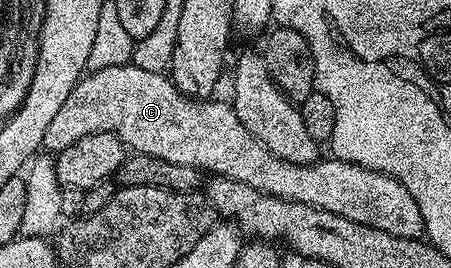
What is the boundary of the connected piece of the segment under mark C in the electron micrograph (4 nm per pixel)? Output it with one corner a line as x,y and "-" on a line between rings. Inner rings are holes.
133,62
108,66
107,69
98,69
79,79
74,89
68,94
68,98
64,98
64,106
60,106
52,122
48,122
48,130
44,130
42,148
50,151
51,154
57,154
63,152
68,146
72,146
72,142
80,142
80,138
93,132
115,132
127,149
135,153
152,158
164,158
164,162
180,162
186,166
207,165
210,174
227,176
236,182
244,182
270,196
304,202
308,206
316,206
320,210
340,214
352,222
360,222
364,226
372,226
388,234
401,232
400,238
416,240
424,226
420,206
416,198
399,180
393,180
392,177
385,176
383,172
373,172
359,164
349,164
333,158
327,158
327,160
322,158
312,164
288,162
269,152
244,126
244,122
240,122
240,118
227,101
225,104
222,100
214,99
185,96
169,75
140,69
-
201,140
210,140
210,146
214,150
224,150
224,158
202,156

